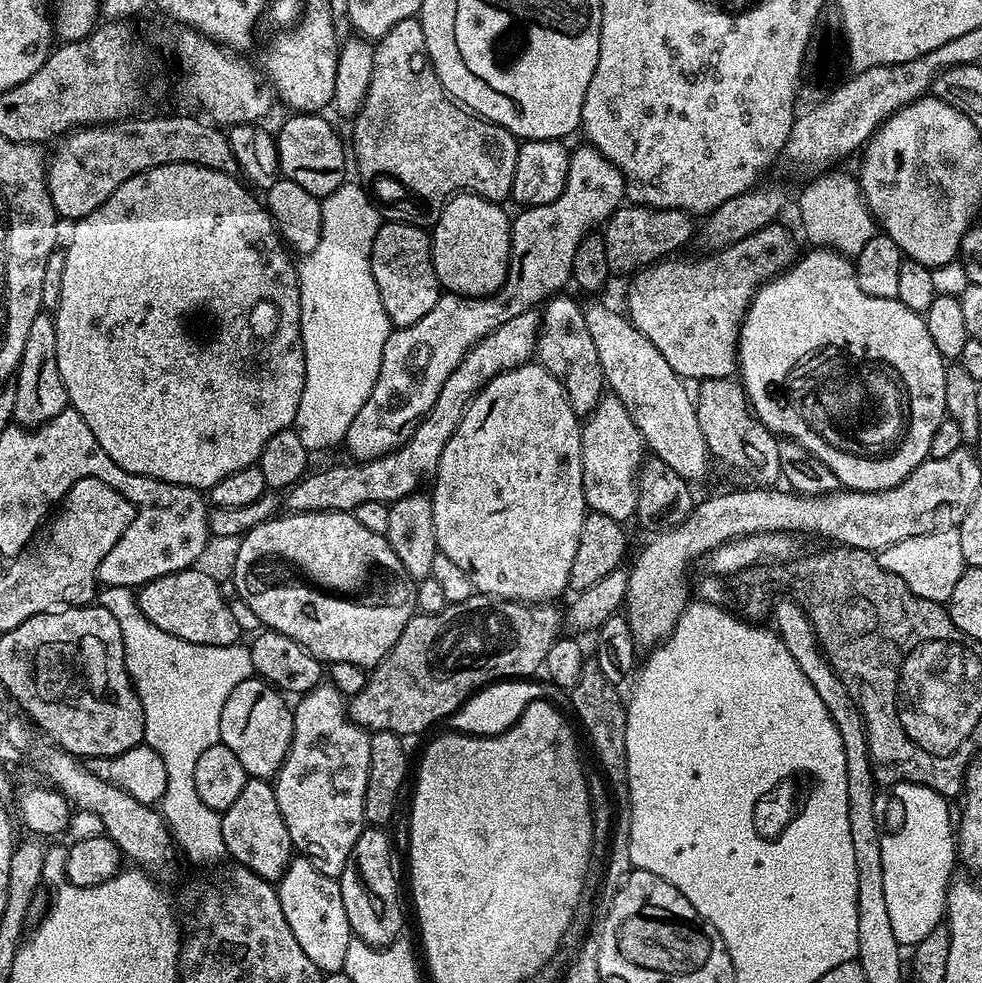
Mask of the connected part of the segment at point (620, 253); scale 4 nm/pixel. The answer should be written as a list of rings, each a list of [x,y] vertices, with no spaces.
[[[632,204],[631,206],[621,206],[621,207],[617,208],[614,215],[612,215],[610,217],[610,219],[608,219],[606,221],[606,227],[603,229],[603,232],[602,232],[602,235],[605,239],[605,241],[613,242],[612,240],[616,240],[616,248],[615,248],[615,244],[614,244],[614,251],[611,253],[611,256],[610,256],[611,267],[613,269],[615,269],[615,271],[616,271],[616,268],[617,268],[617,270],[620,271],[620,272],[628,272],[627,274],[632,274],[632,273],[635,273],[637,270],[639,270],[641,268],[649,267],[649,266],[663,260],[665,258],[671,257],[673,254],[679,253],[679,252],[676,252],[676,251],[678,251],[679,248],[686,247],[687,244],[691,242],[692,235],[694,235],[695,232],[696,232],[696,235],[697,235],[698,224],[696,226],[695,222],[692,221],[692,220],[695,220],[694,216],[693,216],[693,213],[683,212],[682,210],[678,210],[677,208],[646,208],[646,207],[644,207],[643,204]]]

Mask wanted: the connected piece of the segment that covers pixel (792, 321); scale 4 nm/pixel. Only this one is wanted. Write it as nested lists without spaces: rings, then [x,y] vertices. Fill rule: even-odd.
[[[819,246],[813,247],[811,250],[813,252],[808,252],[805,256],[803,253],[793,263],[792,267],[784,269],[780,275],[775,276],[773,280],[768,280],[762,287],[756,289],[756,293],[752,296],[748,311],[744,313],[744,318],[740,322],[738,379],[744,385],[744,393],[748,396],[748,407],[752,409],[757,420],[761,420],[766,427],[770,427],[772,424],[772,399],[780,400],[780,396],[784,396],[784,372],[788,372],[788,364],[792,364],[792,360],[796,360],[796,356],[800,356],[800,352],[808,352],[808,348],[812,348],[812,344],[828,344],[828,340],[832,340],[832,344],[848,344],[848,348],[852,348],[852,352],[864,352],[864,356],[884,356],[884,360],[892,360],[892,364],[896,364],[896,368],[900,368],[900,372],[904,372],[904,376],[908,380],[908,392],[912,392],[912,412],[914,414],[912,415],[908,441],[905,442],[901,452],[892,460],[880,460],[877,464],[868,464],[868,460],[851,460],[848,456],[844,456],[844,452],[835,452],[833,448],[827,448],[813,432],[808,432],[808,428],[804,428],[804,424],[800,424],[800,416],[784,416],[784,424],[780,424],[780,412],[776,412],[776,434],[784,438],[791,438],[797,444],[803,444],[809,456],[815,456],[817,460],[821,460],[823,464],[830,466],[830,470],[834,470],[834,474],[845,489],[853,492],[881,492],[882,490],[890,490],[894,486],[901,484],[920,463],[929,459],[928,451],[930,450],[930,441],[934,438],[934,430],[938,430],[938,422],[946,419],[946,374],[944,373],[946,361],[942,354],[938,354],[938,346],[934,346],[934,342],[930,338],[930,330],[926,330],[926,322],[921,313],[908,309],[898,299],[874,298],[870,294],[866,294],[866,290],[862,290],[862,286],[858,286],[855,263],[845,256],[844,253],[834,252],[831,248],[821,248]]]

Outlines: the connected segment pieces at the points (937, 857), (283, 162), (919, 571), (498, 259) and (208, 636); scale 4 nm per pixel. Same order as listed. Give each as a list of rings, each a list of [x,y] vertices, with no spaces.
[[[900,782],[895,785],[895,788],[896,796],[900,799],[901,806],[904,807],[904,821],[901,822],[900,829],[897,832],[892,832],[889,836],[887,833],[880,842],[880,849],[882,850],[882,882],[886,886],[885,908],[890,916],[890,926],[894,926],[894,934],[901,946],[915,946],[918,942],[922,942],[922,938],[926,938],[926,934],[930,934],[930,930],[941,927],[942,921],[945,919],[948,907],[948,890],[954,879],[952,867],[958,864],[958,840],[954,835],[954,816],[948,813],[949,801],[945,797],[938,795],[932,788],[924,788],[921,784]]]
[[[297,112],[289,117],[289,120],[281,126],[280,132],[275,133],[281,177],[295,182],[309,194],[321,198],[334,194],[338,186],[345,184],[344,171],[350,168],[345,141],[344,144],[340,141],[335,126],[324,117],[324,114]]]
[[[942,528],[938,532],[903,539],[881,549],[876,557],[879,565],[902,578],[913,594],[941,602],[948,601],[950,594],[954,594],[954,586],[958,578],[962,578],[966,567],[960,534],[954,528]]]
[[[456,194],[451,197],[443,205],[444,208],[440,212],[440,217],[436,220],[436,229],[431,229],[430,239],[432,241],[432,261],[434,262],[434,270],[436,277],[440,283],[441,289],[447,290],[449,293],[457,296],[491,296],[492,293],[500,289],[504,285],[504,279],[508,273],[508,259],[510,258],[510,250],[512,249],[512,220],[503,212],[501,205],[495,200],[485,200],[484,197],[475,194]]]
[[[193,566],[140,585],[135,593],[140,613],[151,624],[158,626],[158,630],[166,630],[186,642],[202,646],[230,646],[237,643],[242,633],[238,622],[234,622],[231,603],[219,594],[221,581],[198,569]]]

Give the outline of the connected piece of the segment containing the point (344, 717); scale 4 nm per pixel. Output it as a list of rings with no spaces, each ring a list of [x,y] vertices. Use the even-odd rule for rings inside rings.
[[[321,686],[313,692],[305,692],[294,704],[292,741],[290,750],[274,777],[278,810],[282,810],[282,822],[286,822],[286,834],[290,834],[293,849],[299,855],[314,862],[314,870],[339,878],[346,870],[350,850],[364,833],[364,803],[366,782],[370,774],[370,735],[349,717],[346,698],[335,686]]]

